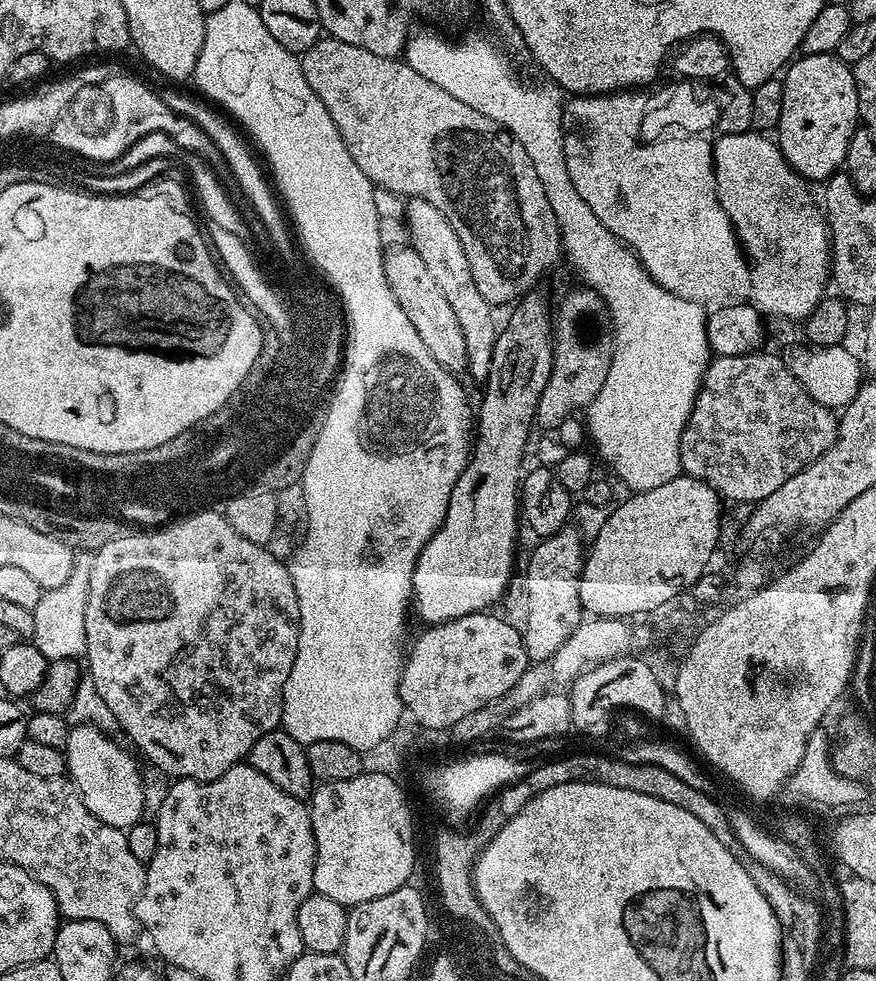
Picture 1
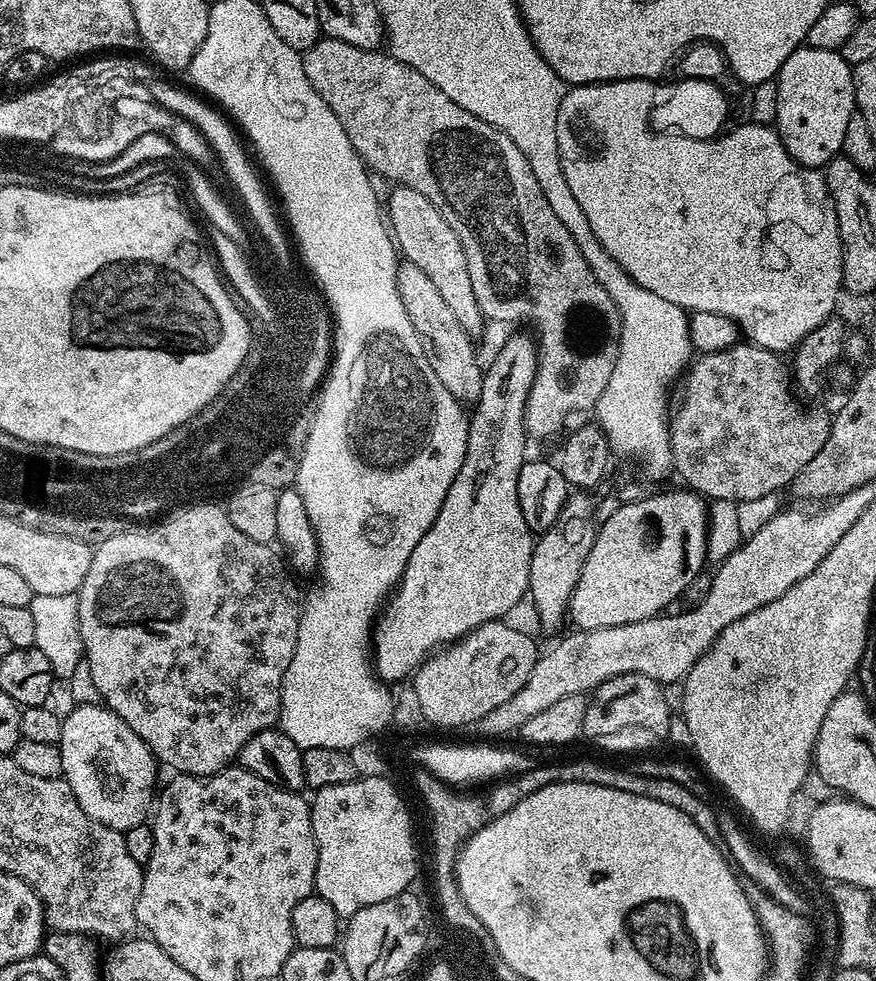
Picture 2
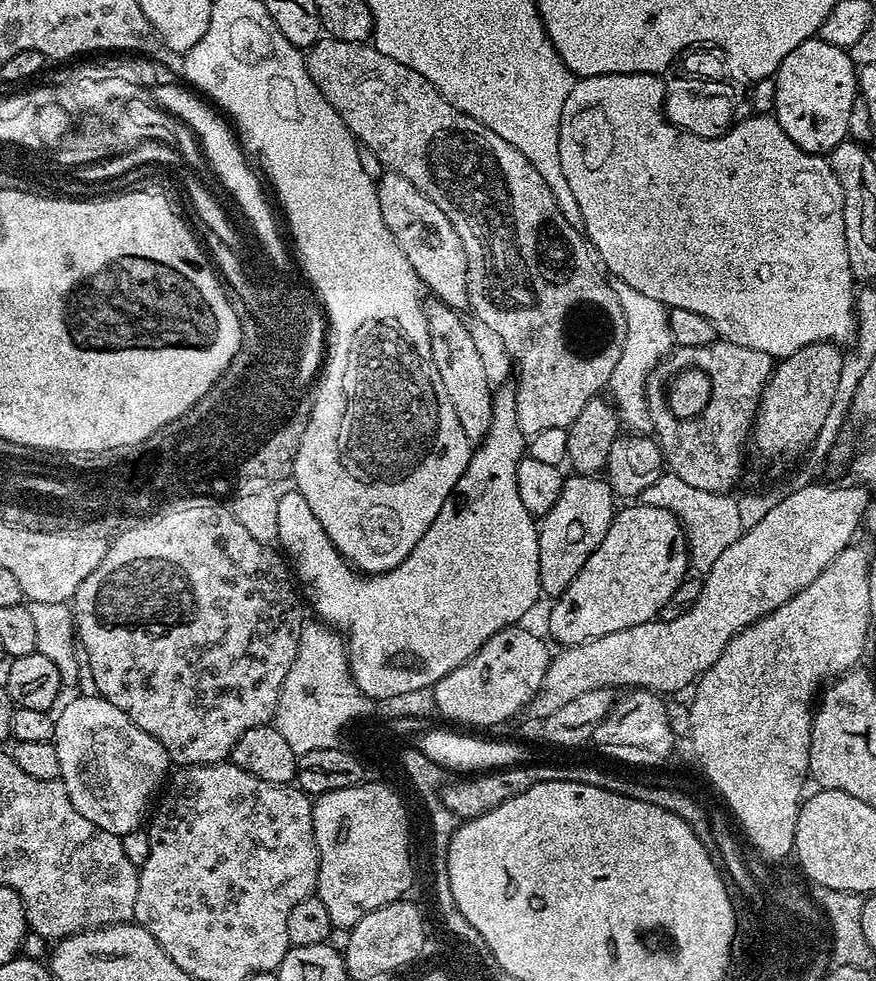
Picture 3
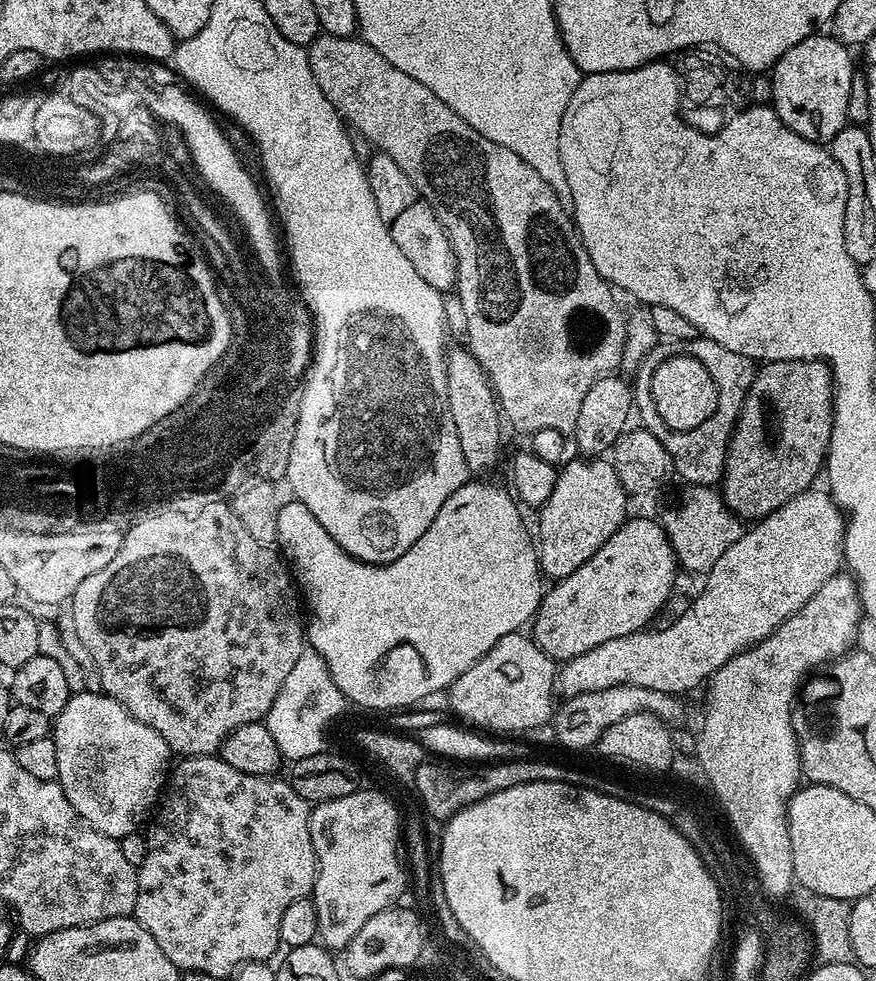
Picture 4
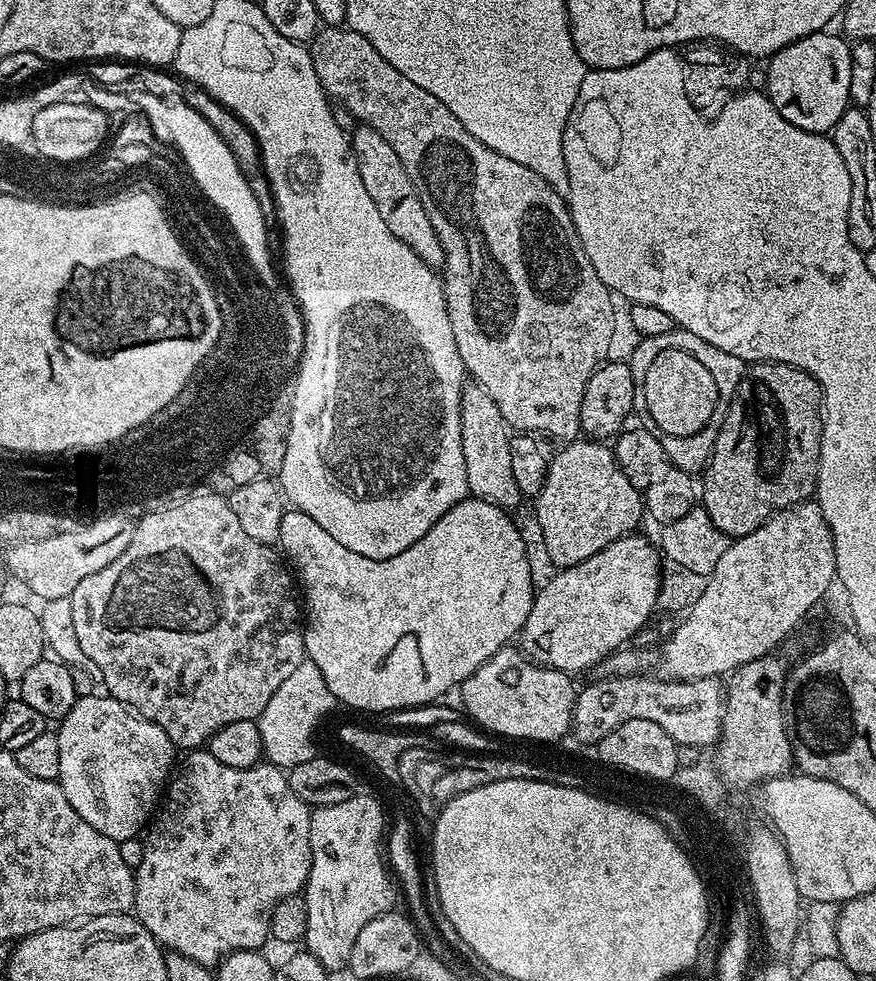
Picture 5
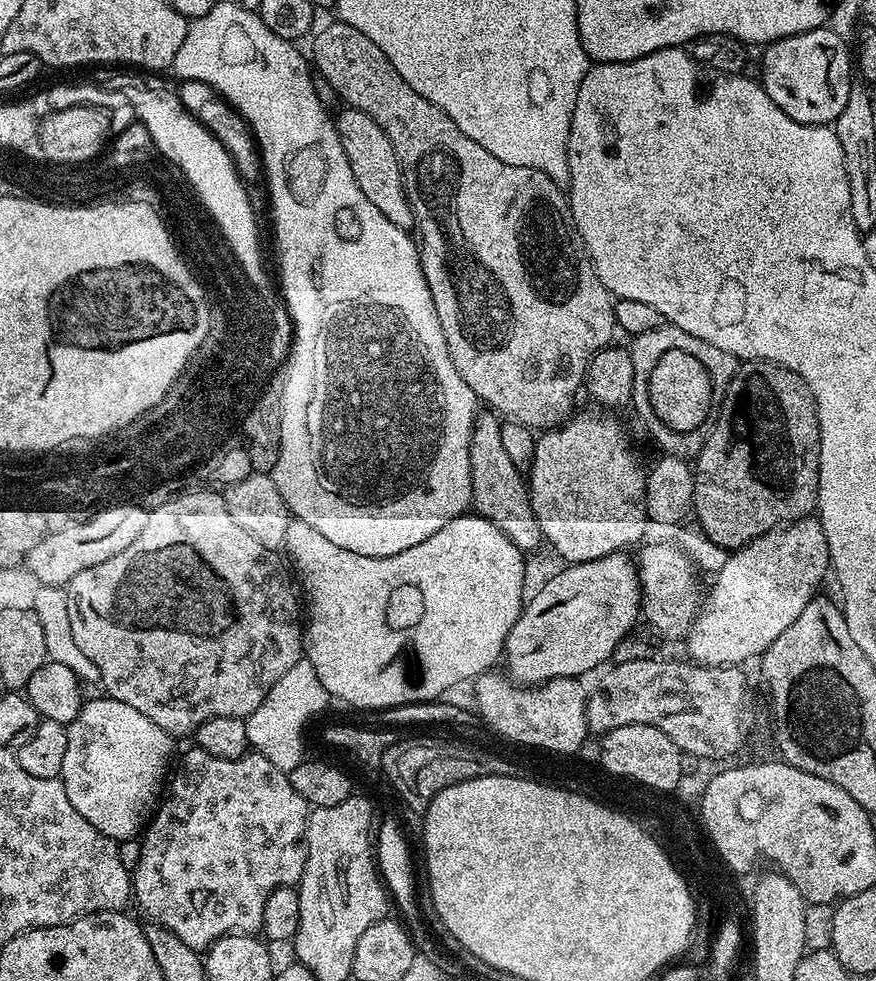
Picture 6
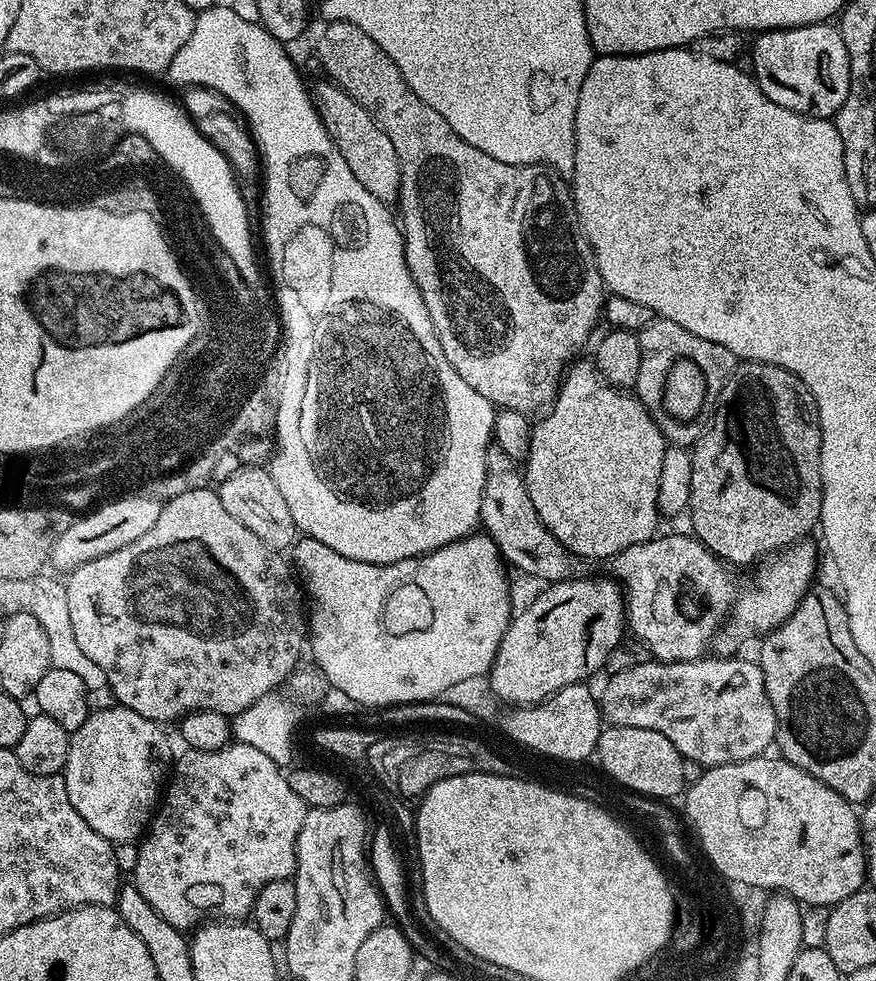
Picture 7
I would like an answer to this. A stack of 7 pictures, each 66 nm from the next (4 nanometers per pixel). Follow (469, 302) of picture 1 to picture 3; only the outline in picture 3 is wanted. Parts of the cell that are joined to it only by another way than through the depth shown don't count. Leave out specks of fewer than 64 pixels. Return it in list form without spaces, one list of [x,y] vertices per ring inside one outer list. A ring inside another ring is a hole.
[[[385,171],[380,179],[376,180],[376,193],[378,194],[378,206],[382,210],[382,222],[390,230],[394,242],[398,242],[398,250],[406,254],[406,262],[416,272],[417,278],[420,279],[421,285],[433,292],[435,299],[447,308],[453,310],[462,310],[468,308],[468,287],[466,286],[466,250],[462,246],[462,238],[458,238],[458,230],[450,226],[450,218],[410,182],[410,178],[402,178],[402,174],[397,172]]]

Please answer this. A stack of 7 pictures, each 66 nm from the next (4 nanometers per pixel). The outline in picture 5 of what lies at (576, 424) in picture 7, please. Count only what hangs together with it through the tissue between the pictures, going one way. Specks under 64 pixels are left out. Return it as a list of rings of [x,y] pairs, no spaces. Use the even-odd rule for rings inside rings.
[[[577,438],[565,443],[564,448],[548,462],[548,473],[542,490],[534,497],[536,524],[544,531],[544,552],[557,569],[569,568],[586,562],[598,550],[610,546],[619,536],[637,531],[640,519],[645,519],[645,497],[641,489],[635,488],[620,469],[613,449],[607,443],[591,438]]]

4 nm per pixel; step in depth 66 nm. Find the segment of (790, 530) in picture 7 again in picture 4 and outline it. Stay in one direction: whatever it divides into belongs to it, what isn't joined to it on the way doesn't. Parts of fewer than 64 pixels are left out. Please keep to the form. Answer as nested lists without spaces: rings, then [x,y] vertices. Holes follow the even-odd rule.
[[[770,360],[756,370],[744,401],[732,437],[728,439],[728,453],[722,477],[725,505],[744,522],[755,522],[769,516],[778,506],[790,502],[798,494],[809,491],[826,464],[828,443],[832,433],[832,405],[834,381],[832,369],[822,360]]]

